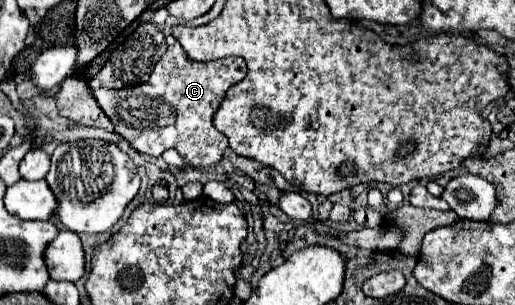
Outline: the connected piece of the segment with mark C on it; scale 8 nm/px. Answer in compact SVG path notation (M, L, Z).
M168 35L166 53L156 63L144 85L126 89L94 89L98 105L114 123L114 131L122 135L136 151L160 157L162 151L174 147L192 167L210 167L222 159L228 141L214 129L212 117L218 111L226 91L246 77L242 57L224 57L208 63L188 61L180 43Z

